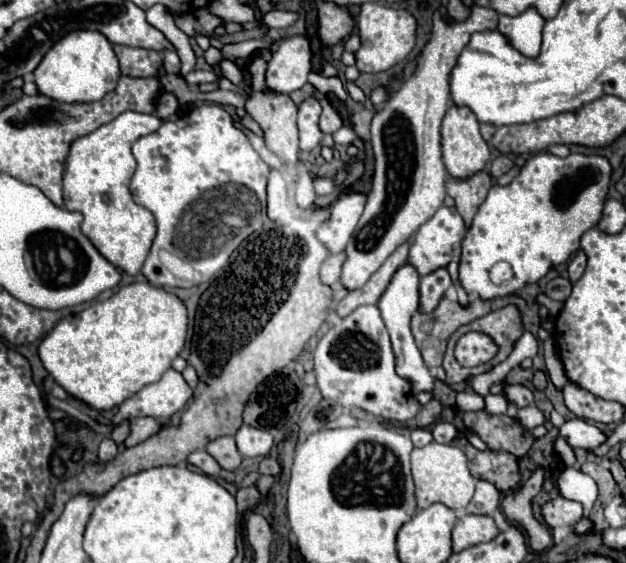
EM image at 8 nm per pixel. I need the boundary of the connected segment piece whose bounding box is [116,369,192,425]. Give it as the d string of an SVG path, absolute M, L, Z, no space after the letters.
M168 369L162 379L158 379L152 385L146 385L140 389L140 393L132 395L128 401L124 401L116 411L116 425L134 417L154 417L154 419L170 419L174 413L178 413L188 399L192 397L190 385L184 381L184 377Z

